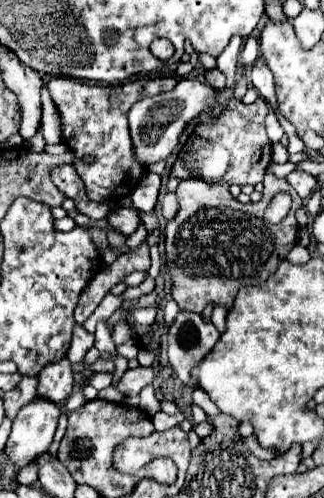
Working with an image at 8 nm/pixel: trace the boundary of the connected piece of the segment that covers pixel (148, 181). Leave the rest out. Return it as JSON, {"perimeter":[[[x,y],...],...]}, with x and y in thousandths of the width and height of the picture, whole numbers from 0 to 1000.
{"perimeter":[[[463,343],[444,347],[438,363],[426,363],[426,371],[407,384],[414,416],[432,424],[469,424],[488,400],[488,384],[494,384],[494,351]]]}

